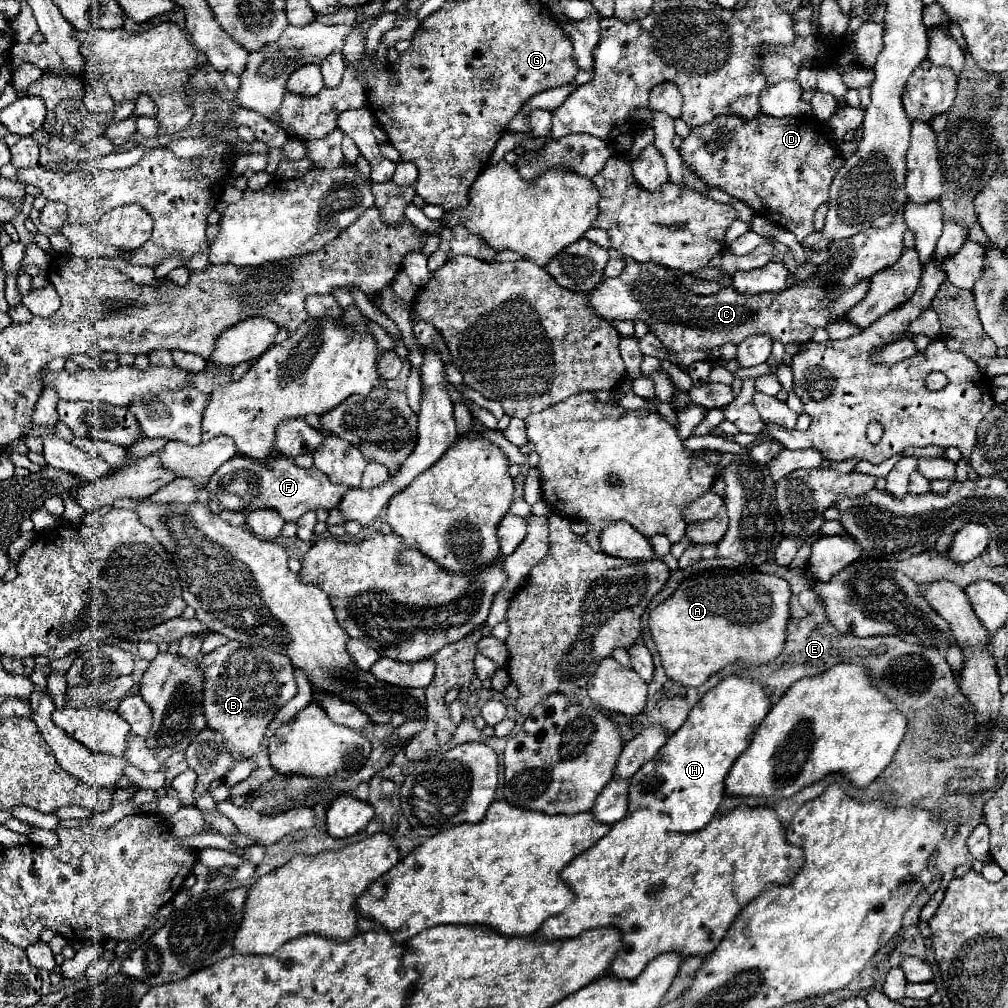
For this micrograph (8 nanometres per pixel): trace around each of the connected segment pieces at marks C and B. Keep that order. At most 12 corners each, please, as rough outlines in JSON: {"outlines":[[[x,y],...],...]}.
{"outlines":[[[631,260],[589,302],[647,322],[687,368],[753,334],[807,342],[867,294],[811,276],[779,294],[691,294]],[[229,642],[205,654],[203,708],[229,752],[257,756],[297,694],[291,660]]]}

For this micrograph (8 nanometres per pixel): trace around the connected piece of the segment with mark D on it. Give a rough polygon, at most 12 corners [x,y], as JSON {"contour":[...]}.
{"contour":[[815,116],[693,128],[705,184],[803,242],[845,162]]}

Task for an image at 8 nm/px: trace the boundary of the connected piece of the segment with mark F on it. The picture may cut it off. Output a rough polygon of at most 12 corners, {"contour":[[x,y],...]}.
{"contour":[[233,456],[207,506],[235,526],[257,508],[287,522],[337,508],[349,486],[279,458]]}

